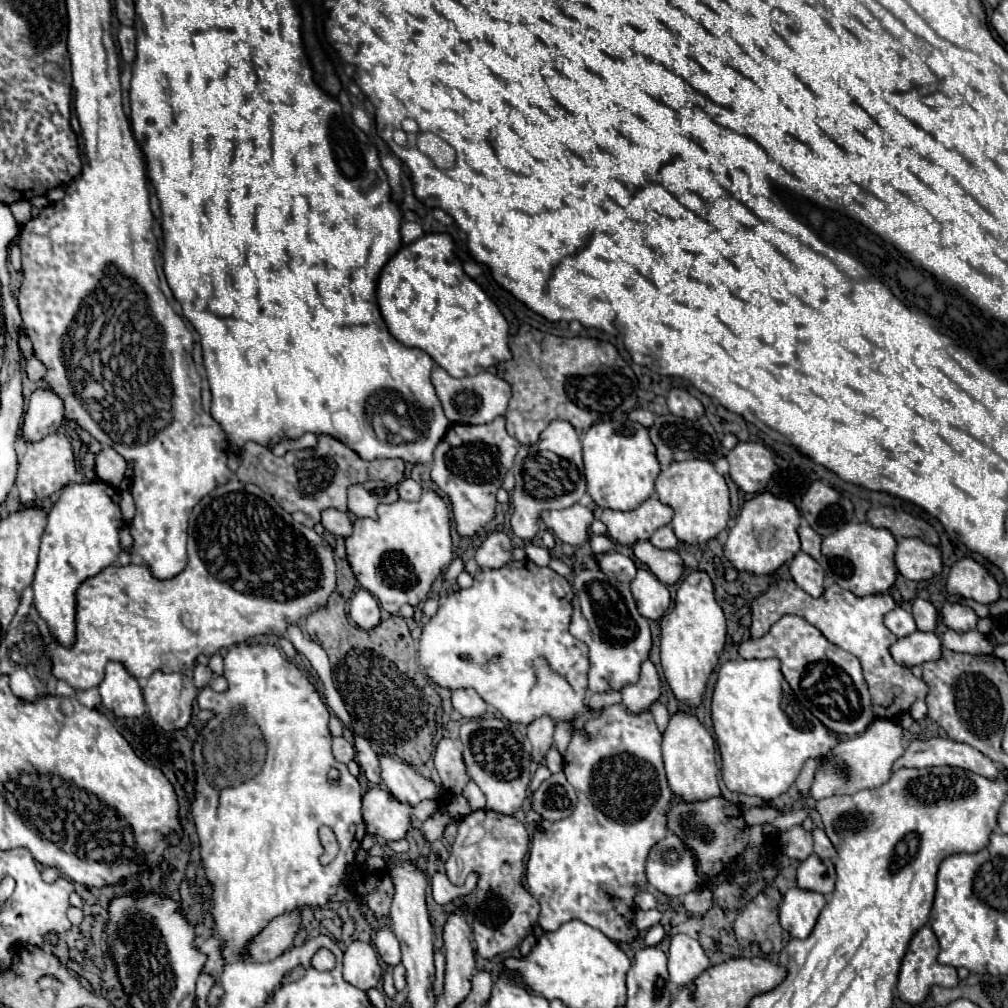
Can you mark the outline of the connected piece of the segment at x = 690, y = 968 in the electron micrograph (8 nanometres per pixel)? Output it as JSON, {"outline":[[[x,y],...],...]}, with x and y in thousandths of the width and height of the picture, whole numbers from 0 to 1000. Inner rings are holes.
{"outline":[[[670,928],[666,932],[664,967],[674,981],[684,979],[684,983],[689,983],[689,971],[703,959],[705,953],[691,932],[686,932],[682,928]]]}

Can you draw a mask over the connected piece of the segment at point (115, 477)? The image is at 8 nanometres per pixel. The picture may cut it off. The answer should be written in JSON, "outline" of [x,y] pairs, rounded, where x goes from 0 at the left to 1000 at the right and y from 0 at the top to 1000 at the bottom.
{"outline":[[[102,443],[94,451],[94,471],[98,477],[110,483],[118,483],[118,479],[124,473],[124,465],[126,465],[124,455],[110,443]]]}

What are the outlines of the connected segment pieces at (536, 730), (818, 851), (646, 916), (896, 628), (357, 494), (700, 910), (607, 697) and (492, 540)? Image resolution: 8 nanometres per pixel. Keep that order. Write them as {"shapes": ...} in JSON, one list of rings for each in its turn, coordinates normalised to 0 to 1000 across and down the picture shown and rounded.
{"shapes":[[[[543,709],[533,711],[531,715],[527,715],[523,719],[523,731],[529,737],[529,753],[533,757],[537,757],[541,753],[541,747],[545,743],[545,739],[549,737],[549,725],[551,725],[551,715]]],[[[807,822],[807,842],[809,842],[809,848],[813,850],[813,852],[824,852],[824,854],[828,854],[830,852],[830,844],[828,844],[828,840],[824,838],[824,834],[822,834],[822,830],[818,828],[818,824],[816,822]]],[[[651,901],[643,904],[632,903],[628,916],[630,916],[630,919],[634,922],[634,927],[637,929],[643,922],[652,918],[656,911],[657,905]]],[[[888,602],[884,608],[880,608],[877,618],[891,633],[901,631],[910,625],[906,610],[894,602]]],[[[348,481],[346,483],[346,507],[360,515],[374,515],[374,491],[370,487],[364,487],[360,481]]],[[[703,880],[686,884],[680,888],[678,898],[680,898],[680,904],[684,910],[697,910],[707,900],[707,886]]],[[[582,688],[580,691],[580,699],[586,707],[592,707],[596,703],[602,703],[604,699],[610,699],[616,695],[616,689],[614,688],[594,688],[594,689],[588,689],[588,688]]],[[[487,529],[473,545],[471,557],[477,564],[497,564],[509,559],[509,541],[503,529]]]]}

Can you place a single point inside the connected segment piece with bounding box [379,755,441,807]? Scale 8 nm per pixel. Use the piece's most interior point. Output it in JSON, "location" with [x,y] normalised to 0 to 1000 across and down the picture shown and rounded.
{"location":[399,775]}

